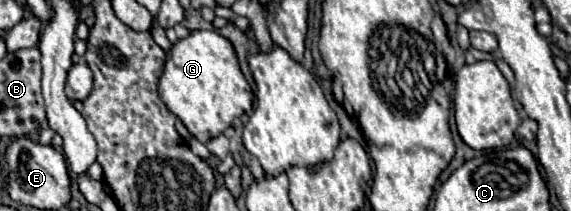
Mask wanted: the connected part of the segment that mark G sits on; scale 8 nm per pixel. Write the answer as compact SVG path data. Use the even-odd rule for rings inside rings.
M194 30L172 46L158 82L158 94L200 142L222 134L236 116L250 116L252 112L252 90L240 72L232 44L210 30Z

